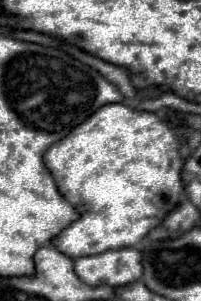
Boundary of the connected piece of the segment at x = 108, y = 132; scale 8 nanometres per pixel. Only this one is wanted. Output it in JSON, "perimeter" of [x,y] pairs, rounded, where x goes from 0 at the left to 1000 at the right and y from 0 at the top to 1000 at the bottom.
{"perimeter":[[[527,346],[438,399],[388,412],[328,458],[259,478],[219,512],[219,545],[269,585],[308,651],[408,711],[398,731],[308,764],[259,804],[348,857],[458,850],[557,824],[637,824],[697,804],[746,764],[886,691],[915,651],[896,591],[915,525],[896,512],[905,458],[866,439],[836,399],[766,372],[687,372],[627,346]]]}

